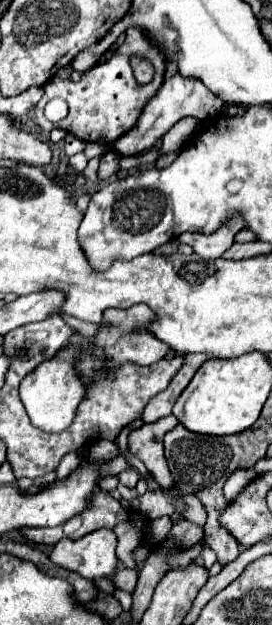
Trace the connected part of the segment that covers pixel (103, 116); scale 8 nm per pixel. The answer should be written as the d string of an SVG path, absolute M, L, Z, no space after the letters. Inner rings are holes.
M128 28L126 30L126 40L120 48L114 50L112 58L106 62L106 64L96 64L94 68L86 70L82 74L82 80L80 82L72 82L72 80L62 80L62 78L52 78L46 86L44 86L44 96L42 100L36 104L36 114L34 114L34 120L44 128L44 130L54 130L54 128L60 128L60 130L66 130L70 134L74 134L76 138L84 140L84 142L98 142L98 144L112 144L116 138L120 138L122 134L126 134L134 124L136 120L140 118L142 114L142 108L146 106L146 102L158 92L158 88L162 86L162 80L164 80L164 66L166 66L166 60L164 60L164 54L152 46L144 34L138 30L138 28ZM130 58L146 58L156 74L154 74L154 80L148 82L148 84L138 84L138 80L134 78L134 72L132 72L132 64L130 64ZM52 98L62 98L68 102L68 116L60 122L48 122L46 116L44 116L44 106L48 100Z

